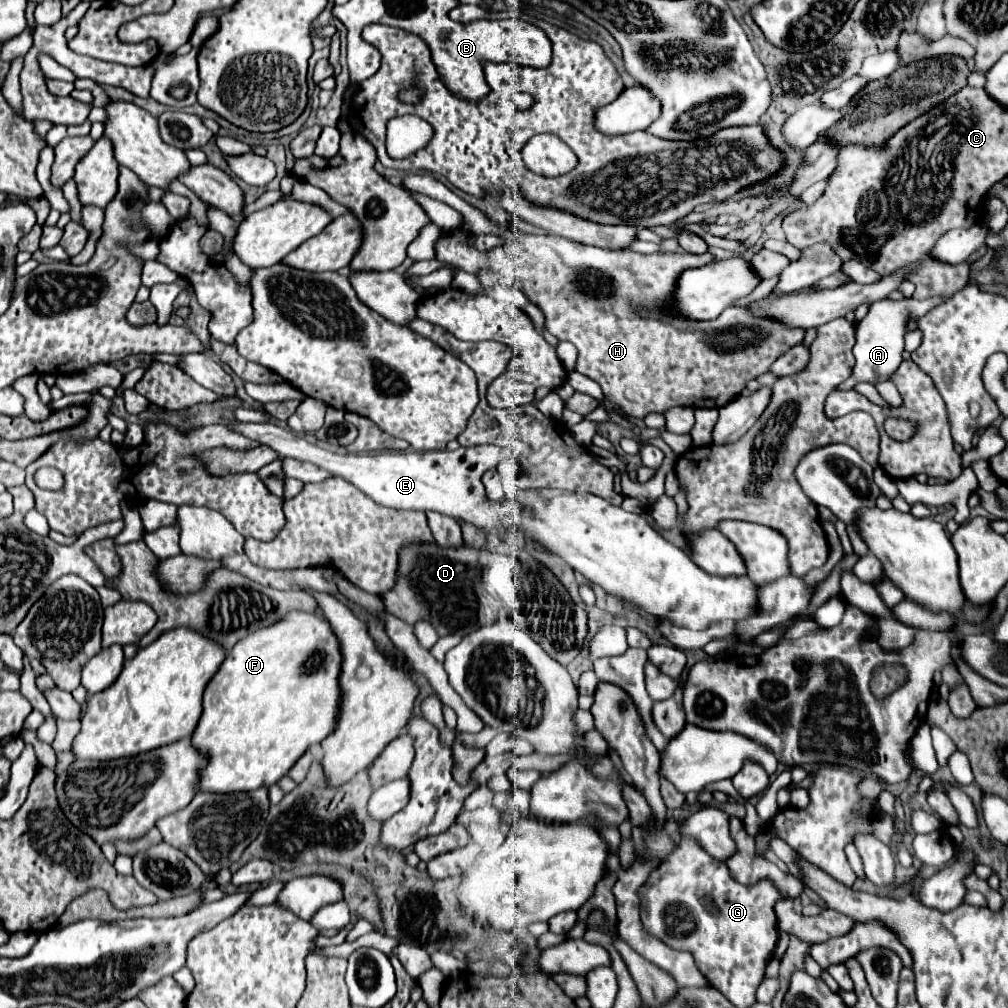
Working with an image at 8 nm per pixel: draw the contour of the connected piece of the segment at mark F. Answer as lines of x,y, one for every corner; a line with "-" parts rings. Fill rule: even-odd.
289,611
283,619
279,619
273,625
267,625
263,629
253,631
249,637
241,639
231,653
227,655
225,663
219,667
217,675
209,681
205,695
203,695
203,715
193,731
193,745
203,753
209,755
209,765
199,773
199,789
209,791
209,793
235,793
235,791
253,791
257,787
271,787
275,785
287,771
297,763
297,759
313,745
321,743
329,733
333,733
337,719
339,719
339,707
341,707
341,687
339,687
339,673
341,673
341,645
337,635
333,633
329,621
321,615
315,613
305,613
305,611

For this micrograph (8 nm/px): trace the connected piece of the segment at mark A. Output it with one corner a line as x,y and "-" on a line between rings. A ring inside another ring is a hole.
929,297
929,301
917,301
917,299
901,299
901,301
891,301
891,299
881,299
875,301
861,321
857,325
857,343
853,347
853,355
857,359
851,377
847,383
851,383
851,389
859,383
871,383
877,385
879,381
889,381
891,375
897,371
901,365
901,353
903,353
903,335
905,335
905,317
907,313
913,313
913,317
923,317
929,313
933,307
945,303
945,297

